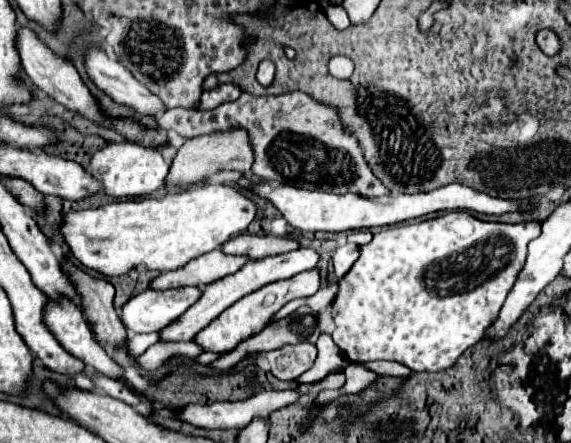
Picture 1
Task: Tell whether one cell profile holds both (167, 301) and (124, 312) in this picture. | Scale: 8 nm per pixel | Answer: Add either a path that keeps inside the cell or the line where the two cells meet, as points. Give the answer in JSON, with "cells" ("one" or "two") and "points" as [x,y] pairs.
{"cells":"one","points":[[146,314]]}

